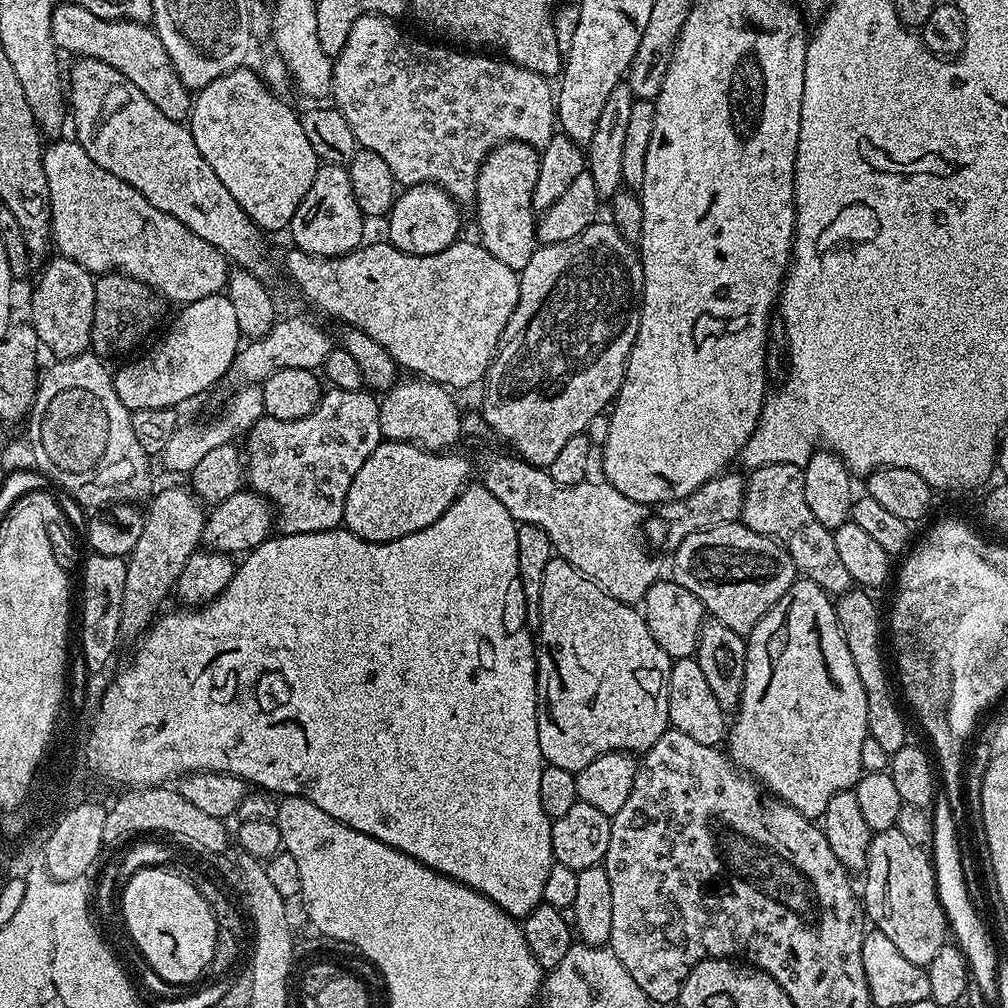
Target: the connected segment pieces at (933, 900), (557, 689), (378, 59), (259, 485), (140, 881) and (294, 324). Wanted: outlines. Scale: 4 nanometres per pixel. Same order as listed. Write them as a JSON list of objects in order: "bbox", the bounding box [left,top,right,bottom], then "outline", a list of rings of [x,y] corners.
[{"bbox":[862,827,950,966],"outline":[[[896,827],[875,833],[862,879],[862,907],[867,919],[876,923],[875,931],[886,934],[906,962],[927,966],[950,936],[950,925],[938,898],[931,855],[921,845],[909,842]]]},{"bbox":[536,558,673,772],"outline":[[[553,558],[546,566],[546,574],[542,574],[540,583],[542,598],[540,599],[540,627],[538,629],[538,651],[536,653],[536,721],[538,722],[538,746],[542,746],[542,754],[548,764],[558,766],[562,770],[581,772],[594,758],[607,752],[631,752],[643,754],[648,751],[662,734],[668,731],[668,687],[670,686],[670,670],[673,659],[654,642],[654,634],[644,621],[643,611],[639,607],[624,604],[618,598],[610,598],[588,576],[582,575],[570,562]]]},{"bbox":[330,16,558,205],"outline":[[[363,16],[362,18],[358,18],[358,22],[354,22],[354,26],[350,30],[350,34],[346,40],[346,46],[344,46],[339,54],[337,54],[337,56],[334,58],[334,63],[332,66],[332,90],[330,93],[331,99],[336,99],[333,100],[335,107],[340,109],[340,113],[342,113],[342,115],[346,118],[346,122],[350,122],[350,130],[354,130],[354,138],[356,139],[357,145],[359,145],[360,148],[365,148],[366,150],[374,150],[374,154],[378,154],[386,162],[386,166],[390,166],[390,170],[394,174],[397,185],[411,186],[413,184],[437,184],[438,187],[444,188],[446,191],[448,191],[450,195],[452,195],[453,200],[459,202],[461,205],[471,205],[476,198],[476,179],[478,178],[479,168],[482,166],[483,160],[486,158],[486,156],[490,154],[490,152],[497,146],[499,146],[499,144],[506,143],[510,140],[520,140],[537,150],[542,150],[546,147],[546,145],[548,145],[550,138],[552,135],[554,135],[558,128],[556,96],[554,95],[553,85],[552,88],[550,85],[548,85],[551,84],[549,77],[538,74],[534,70],[526,70],[522,66],[510,63],[509,60],[497,58],[492,54],[477,54],[472,50],[461,50],[459,47],[449,46],[444,42],[436,42],[440,44],[427,44],[427,42],[424,40],[415,40],[415,38],[412,37],[410,33],[403,32],[403,30],[400,28],[403,27],[401,27],[397,21],[392,20],[389,16]]]},{"bbox":[242,387,382,535],"outline":[[[329,387],[327,391],[321,395],[320,400],[316,404],[316,408],[310,414],[306,414],[297,420],[279,420],[273,416],[261,416],[256,425],[246,433],[246,439],[242,444],[242,452],[246,457],[246,484],[253,492],[264,497],[274,509],[274,524],[283,535],[290,534],[310,534],[311,532],[329,532],[331,528],[338,528],[344,522],[344,507],[346,506],[346,494],[350,494],[350,482],[354,482],[354,474],[358,474],[358,470],[362,466],[362,462],[366,462],[366,458],[370,458],[370,454],[374,454],[374,450],[382,443],[380,435],[380,423],[378,422],[378,410],[380,409],[380,400],[372,397],[373,393],[368,390],[355,392],[354,390],[338,390]]]},{"bbox":[122,867,216,984],"outline":[[[167,867],[144,868],[126,882],[122,891],[122,922],[128,927],[132,940],[144,960],[168,984],[188,984],[209,971],[212,955],[216,951],[216,918],[202,894],[179,871],[167,872]]]},{"bbox":[231,316,334,386],"outline":[[[288,316],[277,319],[276,325],[261,340],[248,340],[236,353],[231,375],[236,376],[240,386],[256,386],[270,374],[278,370],[320,370],[326,358],[332,353],[334,341],[320,324],[307,320],[304,316]]]}]

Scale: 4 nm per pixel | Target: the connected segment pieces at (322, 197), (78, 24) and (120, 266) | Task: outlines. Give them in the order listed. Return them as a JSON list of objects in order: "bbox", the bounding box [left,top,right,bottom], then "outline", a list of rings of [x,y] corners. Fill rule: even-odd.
[{"bbox":[290,163,366,256],"outline":[[[321,163],[314,174],[312,191],[306,194],[306,198],[302,198],[298,210],[294,210],[290,225],[291,243],[311,256],[345,256],[351,249],[365,243],[364,224],[366,217],[358,210],[358,202],[354,202],[347,167]],[[328,175],[336,176],[336,180],[324,184]]]},{"bbox":[51,2,191,123],"outline":[[[70,2],[57,5],[52,12],[51,34],[57,47],[74,52],[79,57],[92,57],[106,62],[119,73],[125,74],[138,90],[145,94],[166,118],[183,123],[191,115],[191,91],[185,86],[170,62],[162,40],[155,29],[137,21],[108,20],[98,18],[84,7]]]},{"bbox":[44,139,230,306],"outline":[[[64,139],[49,143],[44,150],[46,182],[50,186],[52,242],[59,255],[78,262],[93,274],[117,272],[141,280],[160,293],[165,301],[177,300],[180,306],[225,291],[230,261],[224,253],[210,246],[210,242],[198,238],[198,234],[178,222],[178,218],[170,218],[170,214],[158,210],[158,206],[150,206],[148,199],[137,188],[102,170],[102,166],[98,166],[98,162],[94,162],[94,158],[90,158],[90,154],[86,154],[75,139]]]}]

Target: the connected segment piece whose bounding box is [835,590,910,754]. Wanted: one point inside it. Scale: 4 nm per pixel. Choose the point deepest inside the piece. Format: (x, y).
(859, 619)

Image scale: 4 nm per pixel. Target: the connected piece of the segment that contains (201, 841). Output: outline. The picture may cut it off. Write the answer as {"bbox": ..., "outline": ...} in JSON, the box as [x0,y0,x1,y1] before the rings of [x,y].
{"bbox":[104,786,230,853],"outline":[[[157,786],[155,788],[133,788],[125,791],[125,796],[120,796],[113,802],[112,808],[106,811],[106,826],[104,827],[105,841],[112,840],[128,840],[139,837],[139,832],[161,832],[161,837],[170,838],[173,836],[180,844],[189,844],[192,848],[205,848],[205,853],[224,852],[228,848],[228,836],[230,840],[230,828],[228,832],[228,824],[225,821],[213,818],[210,814],[205,814],[203,810],[198,810],[198,806],[194,806],[194,802],[190,802],[186,798],[182,798],[182,794],[172,786]]]}

